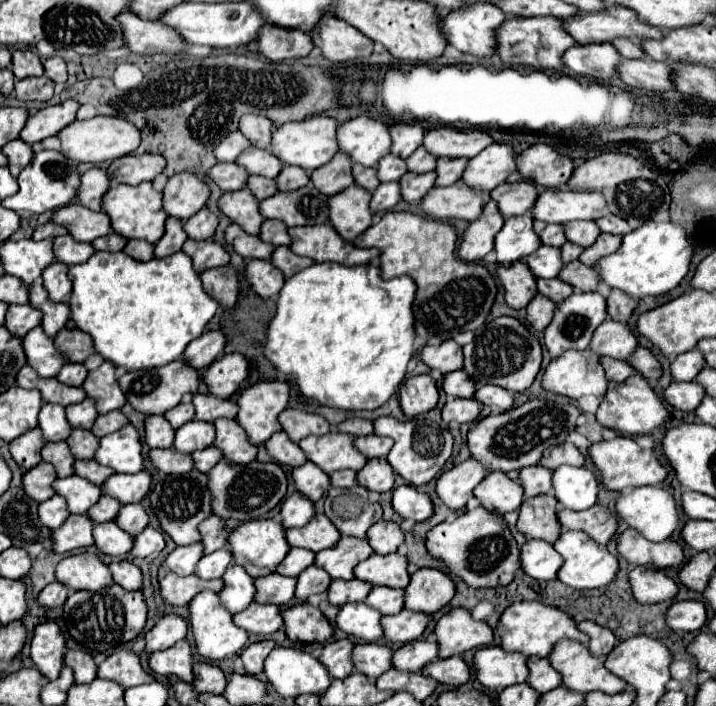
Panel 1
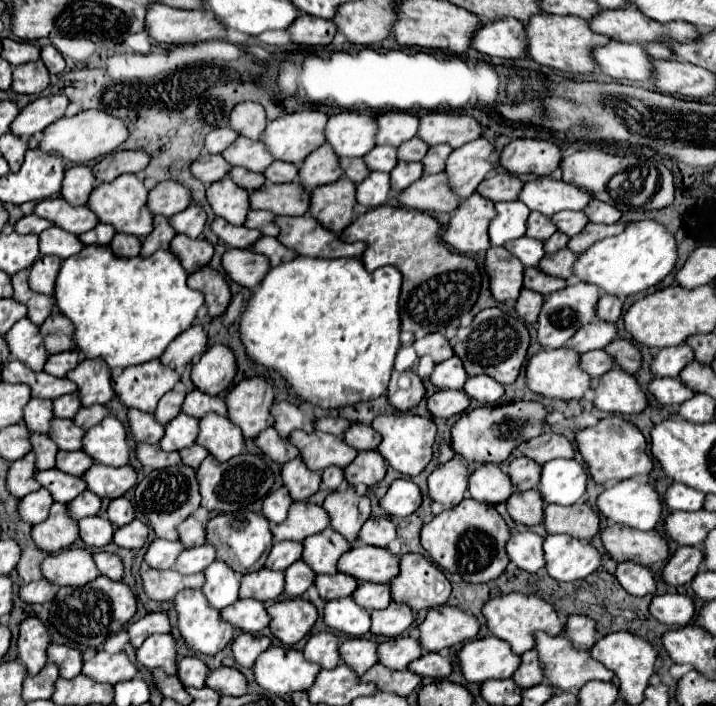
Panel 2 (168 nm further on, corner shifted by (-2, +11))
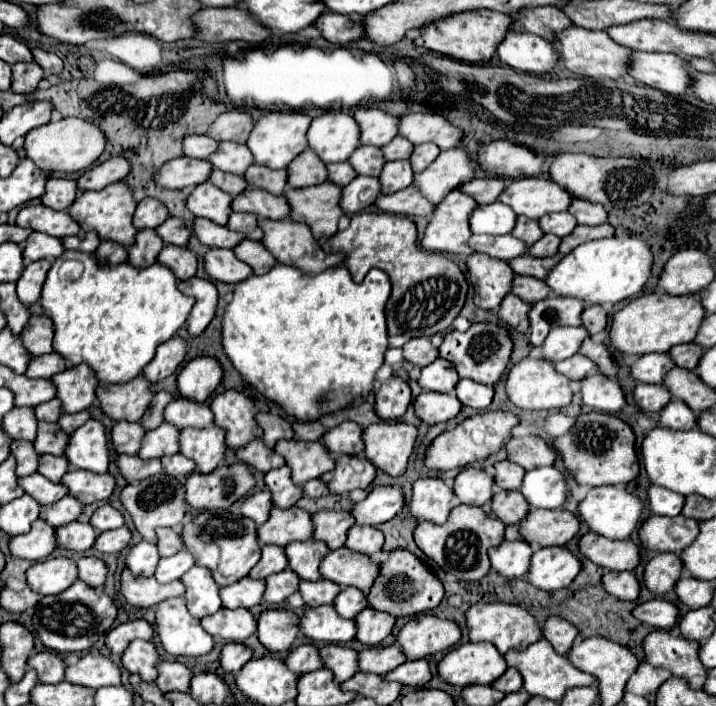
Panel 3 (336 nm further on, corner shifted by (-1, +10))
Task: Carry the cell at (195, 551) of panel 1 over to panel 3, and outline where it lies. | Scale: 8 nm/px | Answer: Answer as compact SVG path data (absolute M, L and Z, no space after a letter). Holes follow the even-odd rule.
M147 541L133 545L125 557L125 565L135 577L151 577L153 569L157 567L157 561L159 561L157 547Z

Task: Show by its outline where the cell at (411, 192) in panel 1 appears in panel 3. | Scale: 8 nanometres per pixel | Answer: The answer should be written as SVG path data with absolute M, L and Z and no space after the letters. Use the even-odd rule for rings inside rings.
M409 161L385 163L379 181L381 181L381 193L395 193L399 189L409 187L413 183L413 171Z

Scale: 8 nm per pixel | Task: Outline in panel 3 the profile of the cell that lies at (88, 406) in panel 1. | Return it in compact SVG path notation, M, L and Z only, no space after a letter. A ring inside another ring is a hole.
M45 401L41 405L35 407L35 417L37 421L47 421L47 423L57 423L57 419L61 417L61 401Z

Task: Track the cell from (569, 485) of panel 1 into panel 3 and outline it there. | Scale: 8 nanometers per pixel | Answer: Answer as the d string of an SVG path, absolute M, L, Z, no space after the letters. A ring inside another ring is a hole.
M541 467L525 473L521 489L527 503L535 509L559 509L567 499L565 473L557 467Z

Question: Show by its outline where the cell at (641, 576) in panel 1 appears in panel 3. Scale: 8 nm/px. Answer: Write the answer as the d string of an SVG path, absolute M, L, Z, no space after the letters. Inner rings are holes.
M605 571L601 583L609 595L621 601L635 601L639 597L639 583L631 571Z

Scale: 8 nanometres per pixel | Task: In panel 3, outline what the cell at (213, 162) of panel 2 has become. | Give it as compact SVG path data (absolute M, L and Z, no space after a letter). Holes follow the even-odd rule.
M177 157L163 163L163 167L153 175L153 181L163 189L187 189L207 181L211 169L213 167L207 161Z

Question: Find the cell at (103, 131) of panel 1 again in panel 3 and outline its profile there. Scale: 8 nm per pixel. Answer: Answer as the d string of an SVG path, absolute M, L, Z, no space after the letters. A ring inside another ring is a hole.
M61 119L57 123L47 123L43 127L37 127L25 135L25 153L27 157L43 171L47 173L75 173L81 169L87 169L95 163L95 159L105 149L105 135L97 129L97 125L89 125L81 119Z

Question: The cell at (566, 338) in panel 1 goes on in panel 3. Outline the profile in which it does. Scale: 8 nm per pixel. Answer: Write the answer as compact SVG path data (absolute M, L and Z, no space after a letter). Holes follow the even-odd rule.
M547 297L529 309L529 341L543 345L549 331L557 325L581 325L583 301L567 297Z

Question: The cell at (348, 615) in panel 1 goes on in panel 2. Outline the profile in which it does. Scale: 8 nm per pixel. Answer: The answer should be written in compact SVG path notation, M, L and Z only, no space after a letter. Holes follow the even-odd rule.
M352 596L330 600L324 608L324 622L332 630L350 636L364 636L370 632L370 612L360 608Z

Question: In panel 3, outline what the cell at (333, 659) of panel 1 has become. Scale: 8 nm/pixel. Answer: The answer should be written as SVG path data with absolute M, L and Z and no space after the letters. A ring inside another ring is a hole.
M301 645L301 647L293 649L293 651L287 655L285 665L287 665L293 673L303 675L303 673L309 673L309 671L321 669L321 657L317 657L317 647L315 647L315 645Z

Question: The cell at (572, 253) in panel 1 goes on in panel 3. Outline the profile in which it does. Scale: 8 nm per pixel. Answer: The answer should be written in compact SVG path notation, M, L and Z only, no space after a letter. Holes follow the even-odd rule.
M543 235L535 245L529 247L529 253L533 257L555 257L559 249L559 241L555 235Z

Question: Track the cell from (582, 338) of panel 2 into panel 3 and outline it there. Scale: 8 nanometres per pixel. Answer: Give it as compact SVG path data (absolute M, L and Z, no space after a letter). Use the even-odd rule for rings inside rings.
M557 327L551 329L549 337L541 345L541 357L545 361L561 361L575 355L581 347L581 341L587 337L585 329L581 327Z

